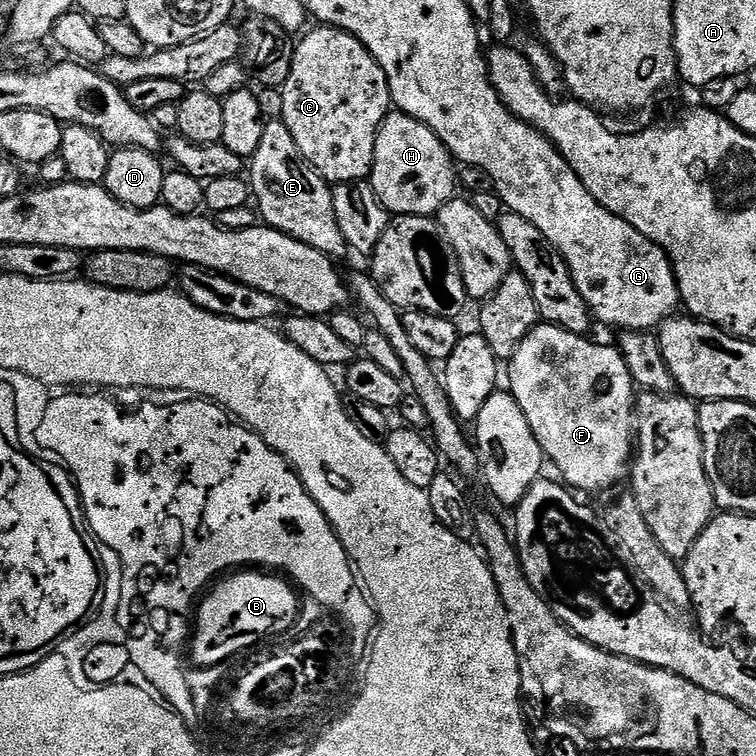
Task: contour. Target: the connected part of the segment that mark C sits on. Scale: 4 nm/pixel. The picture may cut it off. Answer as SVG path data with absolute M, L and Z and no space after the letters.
M327 26L307 32L299 37L290 78L280 89L284 125L294 134L298 150L329 185L368 180L378 130L393 107L386 74L354 34Z

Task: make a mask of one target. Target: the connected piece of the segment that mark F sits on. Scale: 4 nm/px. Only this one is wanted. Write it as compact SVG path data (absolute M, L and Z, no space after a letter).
M537 323L530 334L526 334L506 368L507 387L518 406L522 406L522 414L526 414L530 430L534 430L534 438L538 438L551 467L553 464L564 475L563 483L577 493L600 492L623 472L625 475L634 452L634 409L638 399L619 347L607 348L588 339L587 335L567 332L556 324Z

